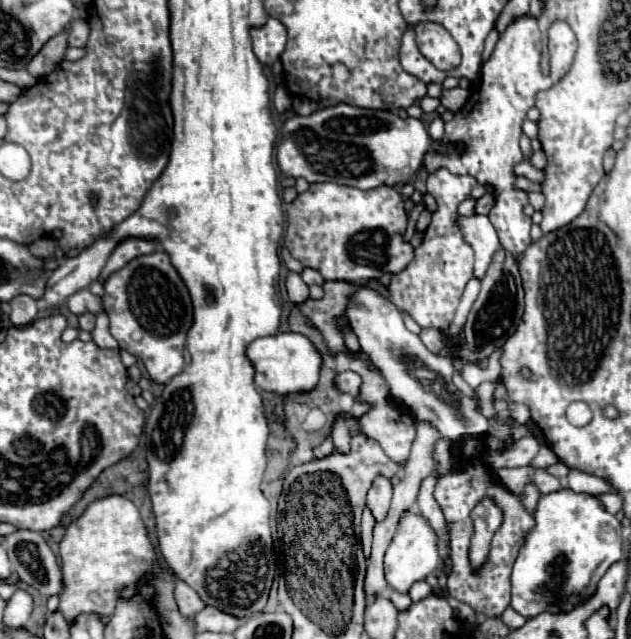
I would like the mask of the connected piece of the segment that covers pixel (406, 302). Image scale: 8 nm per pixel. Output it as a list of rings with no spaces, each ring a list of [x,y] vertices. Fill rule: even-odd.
[[[446,168],[436,170],[428,176],[426,192],[432,194],[438,202],[438,210],[432,214],[432,222],[426,228],[424,242],[416,248],[414,260],[406,270],[392,276],[390,288],[374,286],[386,298],[390,298],[400,310],[406,310],[422,328],[440,328],[446,330],[454,318],[462,292],[472,278],[474,250],[466,244],[460,228],[456,226],[456,208],[462,200],[470,198],[470,190],[476,186],[476,180],[470,176],[454,176]]]

